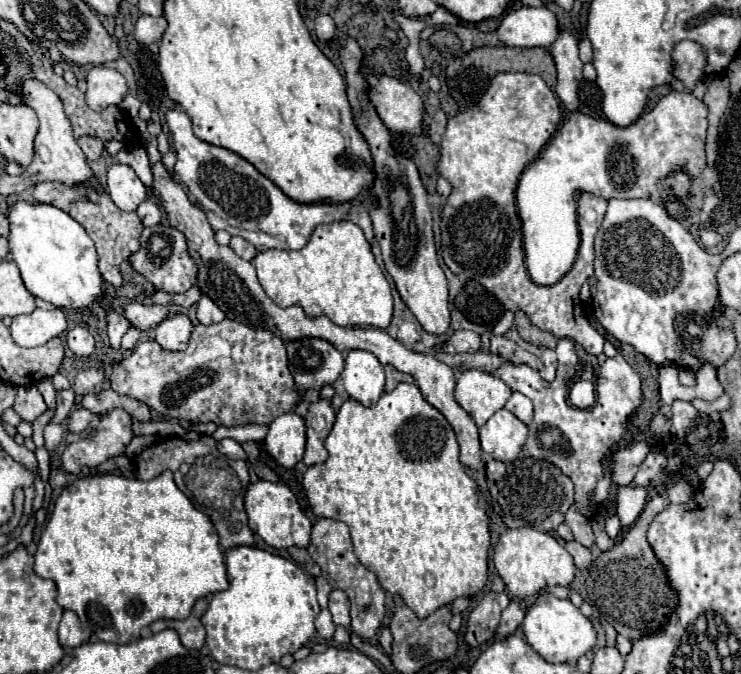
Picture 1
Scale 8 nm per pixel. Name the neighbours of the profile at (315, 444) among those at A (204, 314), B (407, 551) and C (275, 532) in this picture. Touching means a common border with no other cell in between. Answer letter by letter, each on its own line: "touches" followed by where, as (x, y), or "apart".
A: apart
B: touches (324, 445)
C: apart

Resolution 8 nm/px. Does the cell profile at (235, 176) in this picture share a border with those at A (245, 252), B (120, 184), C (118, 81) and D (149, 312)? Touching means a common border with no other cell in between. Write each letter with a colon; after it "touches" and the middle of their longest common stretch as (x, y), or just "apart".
A: touches (247, 241)
B: apart
C: apart
D: apart

